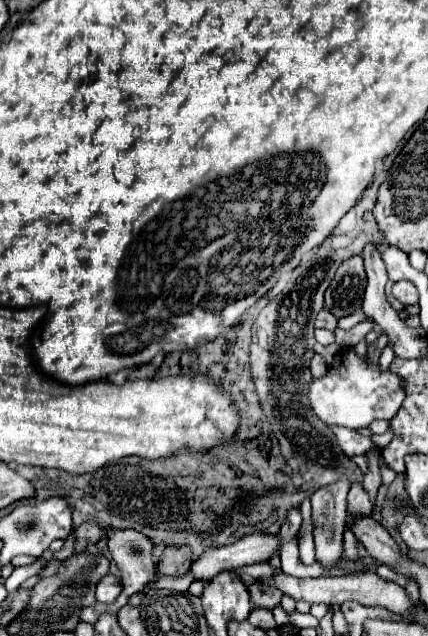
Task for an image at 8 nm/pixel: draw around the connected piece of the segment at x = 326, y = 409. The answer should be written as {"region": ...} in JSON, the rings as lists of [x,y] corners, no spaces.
{"region":[[[346,349],[342,363],[336,371],[328,371],[326,377],[314,379],[310,383],[310,403],[314,413],[326,425],[342,425],[348,429],[368,427],[374,419],[390,421],[400,403],[404,401],[404,391],[400,379],[390,373],[378,371],[378,365],[368,365],[364,359],[358,359],[352,349]]]}

